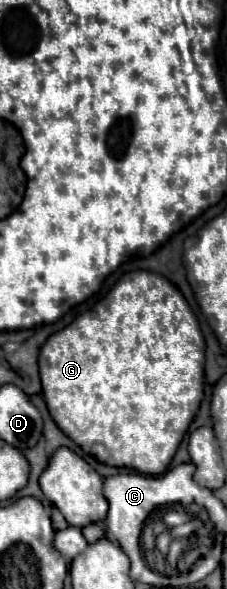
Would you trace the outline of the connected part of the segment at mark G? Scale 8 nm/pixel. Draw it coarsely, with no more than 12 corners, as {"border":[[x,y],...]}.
{"border":[[131,271],[39,353],[59,429],[159,475],[203,399],[175,285]]}

